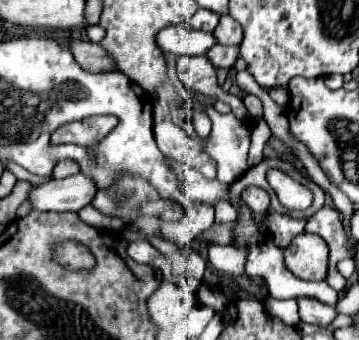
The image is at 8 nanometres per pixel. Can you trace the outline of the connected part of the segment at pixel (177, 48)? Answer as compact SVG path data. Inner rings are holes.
M186 23L182 25L170 25L164 27L158 37L158 47L162 53L172 53L172 55L206 55L206 51L216 45L212 33L204 31L192 31Z

